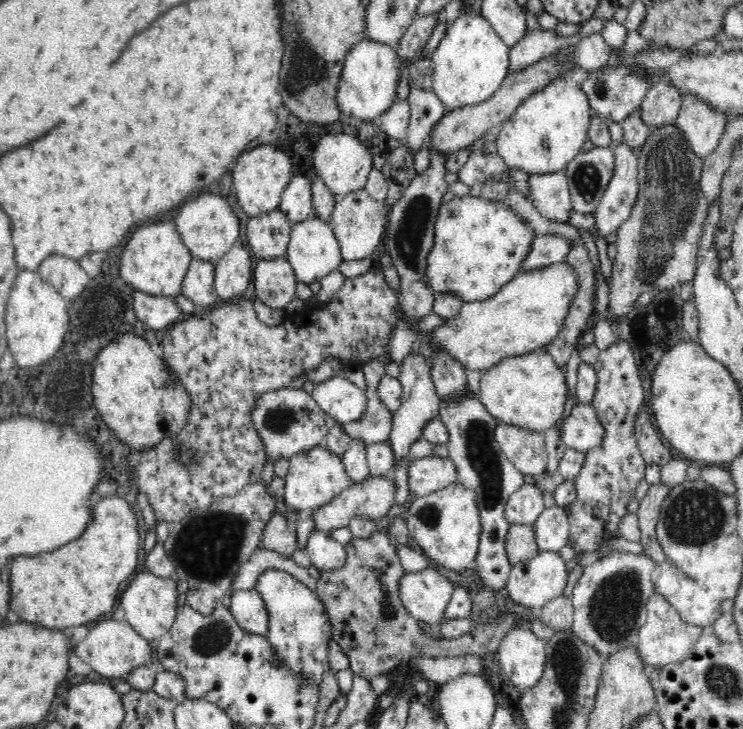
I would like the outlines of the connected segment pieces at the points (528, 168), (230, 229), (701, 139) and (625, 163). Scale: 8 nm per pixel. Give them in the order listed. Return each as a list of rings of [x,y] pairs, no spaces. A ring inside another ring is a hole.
[[[570,76],[558,77],[532,93],[502,123],[496,154],[512,169],[532,174],[564,171],[587,138],[592,110],[582,87]]]
[[[204,194],[192,202],[186,202],[176,210],[178,216],[172,218],[175,230],[182,239],[184,247],[190,251],[192,259],[205,260],[216,264],[218,259],[229,252],[240,236],[240,223],[228,202],[217,194]]]
[[[684,96],[675,126],[685,138],[689,150],[705,159],[720,143],[727,122],[727,116],[714,111],[695,96]]]
[[[623,140],[611,149],[615,154],[614,173],[593,214],[596,228],[605,238],[616,233],[617,228],[630,218],[639,190],[638,152],[633,152]]]

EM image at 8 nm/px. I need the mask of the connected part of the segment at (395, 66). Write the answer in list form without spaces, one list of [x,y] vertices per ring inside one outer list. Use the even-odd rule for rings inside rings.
[[[370,38],[358,41],[346,54],[340,82],[338,82],[338,107],[344,116],[358,118],[362,122],[376,120],[387,108],[397,100],[397,86],[400,82],[402,70],[408,70],[408,63],[404,63],[395,50],[395,46],[384,44],[382,41],[375,41]]]

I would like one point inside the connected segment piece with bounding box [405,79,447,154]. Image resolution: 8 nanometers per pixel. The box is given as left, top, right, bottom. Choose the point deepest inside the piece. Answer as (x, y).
(426, 108)

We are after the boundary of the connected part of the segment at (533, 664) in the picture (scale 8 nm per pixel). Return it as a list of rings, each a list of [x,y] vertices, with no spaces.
[[[510,630],[497,650],[500,672],[521,690],[534,688],[545,670],[545,646],[530,630]]]

